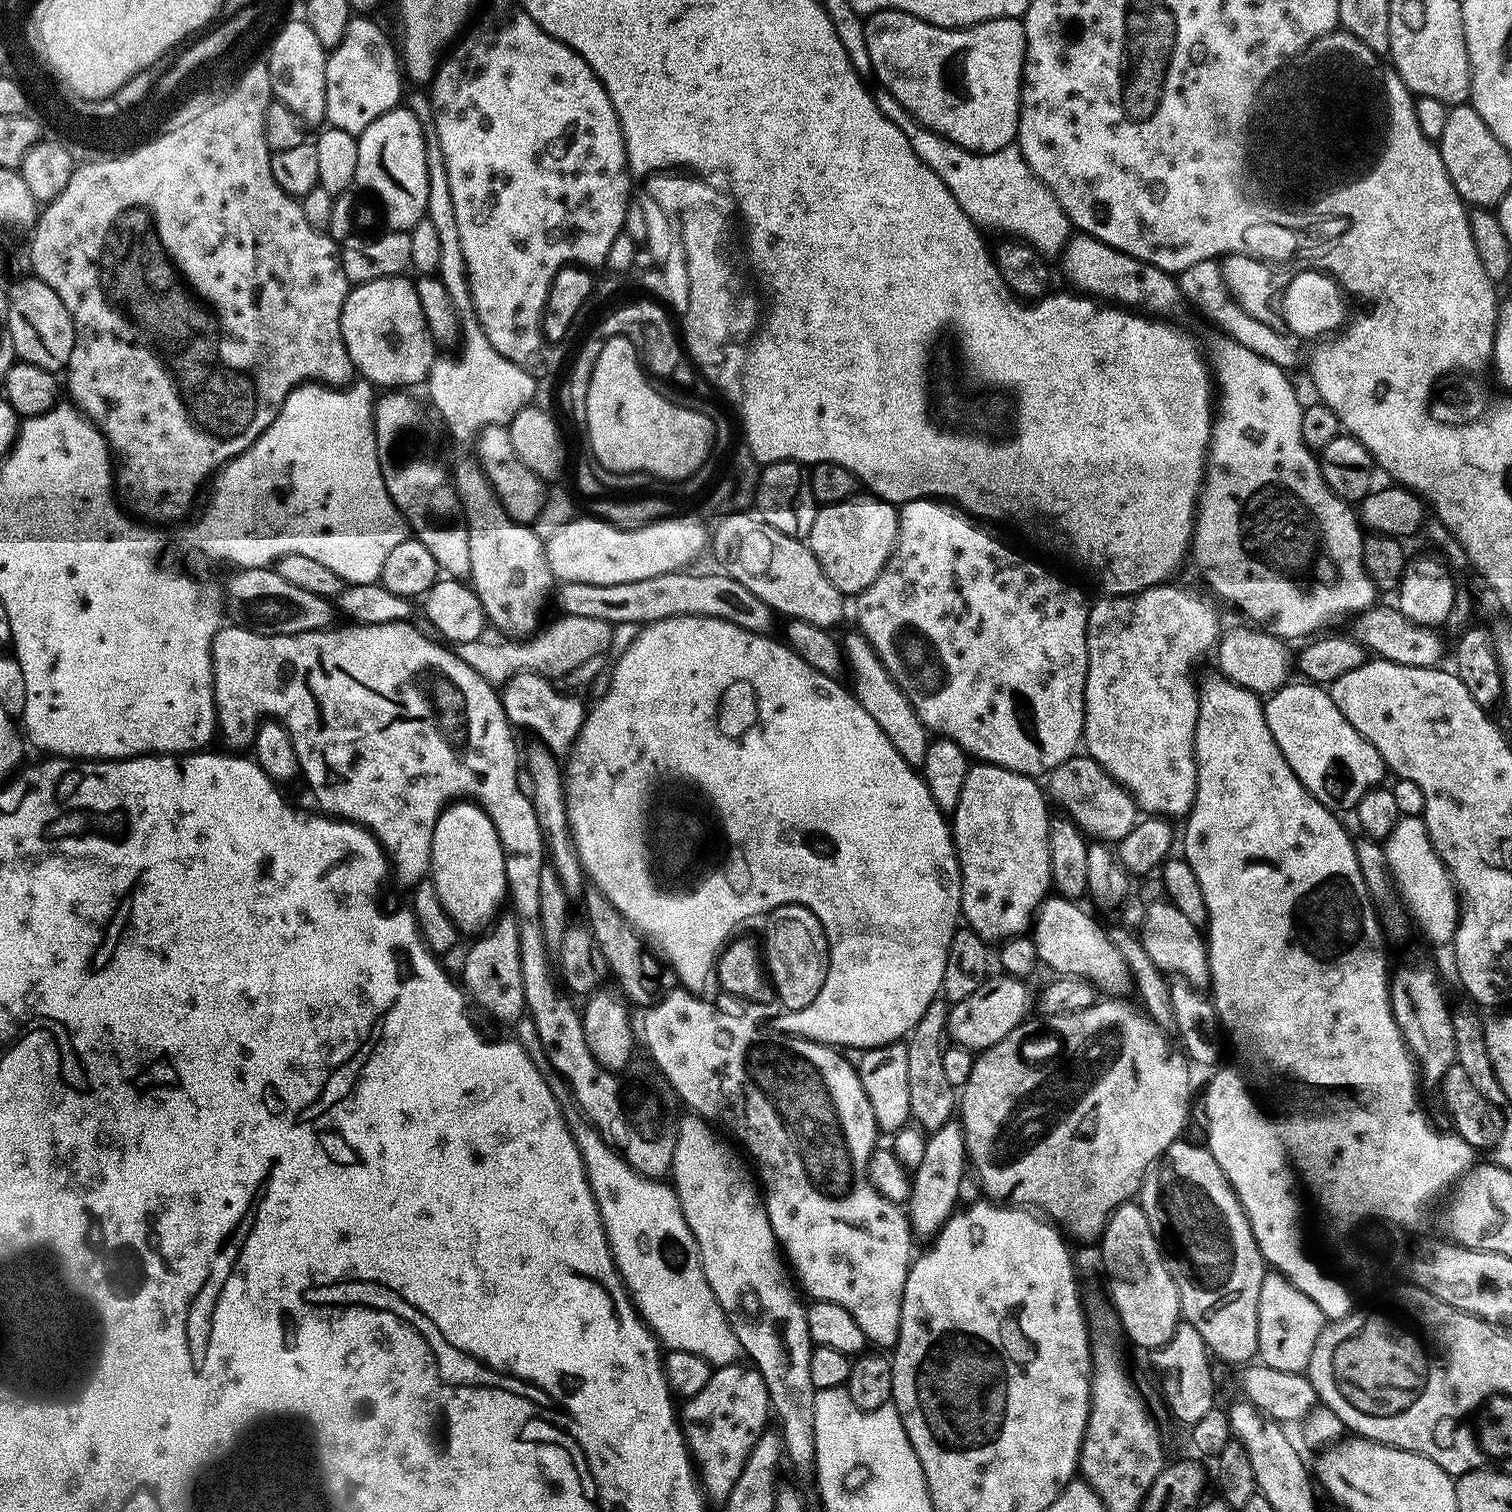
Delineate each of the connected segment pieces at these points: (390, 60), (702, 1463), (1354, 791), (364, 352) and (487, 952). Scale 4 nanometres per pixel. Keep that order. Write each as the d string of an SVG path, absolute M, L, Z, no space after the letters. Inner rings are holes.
M368 14L353 15L344 25L343 36L328 52L328 61L326 62L327 123L338 130L346 130L351 136L359 137L360 133L366 130L366 126L370 126L370 122L374 122L374 118L382 118L382 114L386 114L401 103L400 80L402 81L402 64L398 59L397 45L395 48L388 41L387 34L368 17Z
M747 1363L726 1364L717 1367L710 1382L706 1382L698 1394L685 1399L683 1403L684 1409L679 1409L678 1419L689 1453L698 1469L703 1491L709 1501L727 1501L730 1490L734 1490L738 1482L738 1474L742 1474L746 1466L752 1447L769 1427L770 1401L764 1378L759 1369Z
M1289 682L1263 701L1264 717L1274 734L1274 742L1282 750L1290 770L1316 800L1335 805L1340 795L1359 798L1369 788L1375 788L1386 773L1386 763L1380 751L1338 710L1327 687L1316 682Z
M401 274L355 285L342 306L342 338L352 359L353 369L369 384L381 384L381 389L384 390L404 390L409 387L407 384L423 385L438 355L437 345L428 331L428 323L424 317L422 302L416 293L415 283L411 279L408 281L408 278L407 275Z
M501 915L487 929L484 935L479 937L477 944L473 943L468 954L468 962L462 973L462 988L465 993L480 1008L485 1008L496 1020L510 1020L516 1022L526 1012L526 989L524 987L525 969L520 967L520 946L518 943L518 925L511 915Z

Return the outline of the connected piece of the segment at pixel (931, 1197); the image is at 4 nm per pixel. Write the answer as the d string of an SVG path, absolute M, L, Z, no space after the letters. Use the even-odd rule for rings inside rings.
M959 1123L944 1124L927 1137L922 1160L910 1176L912 1197L906 1203L906 1219L917 1237L935 1237L943 1228L945 1220L953 1215L957 1207L956 1199L960 1196L960 1183L964 1180L964 1164L966 1168L966 1137Z

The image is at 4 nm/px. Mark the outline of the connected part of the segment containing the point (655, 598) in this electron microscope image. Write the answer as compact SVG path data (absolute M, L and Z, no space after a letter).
M692 570L667 572L654 578L642 578L630 582L618 582L614 586L594 586L586 582L561 583L555 593L556 604L563 615L581 618L596 618L606 623L637 624L643 626L654 620L665 620L671 616L714 616L719 620L742 626L747 632L768 634L772 628L772 608L754 590L746 590L742 582L733 576L695 576Z

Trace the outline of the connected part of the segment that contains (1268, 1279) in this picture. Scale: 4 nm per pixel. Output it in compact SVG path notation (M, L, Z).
M1278 1270L1265 1273L1259 1288L1258 1304L1257 1353L1261 1363L1279 1372L1303 1373L1308 1367L1310 1354L1313 1353L1321 1330L1327 1327L1327 1324L1327 1313L1308 1295L1302 1294L1285 1274Z

